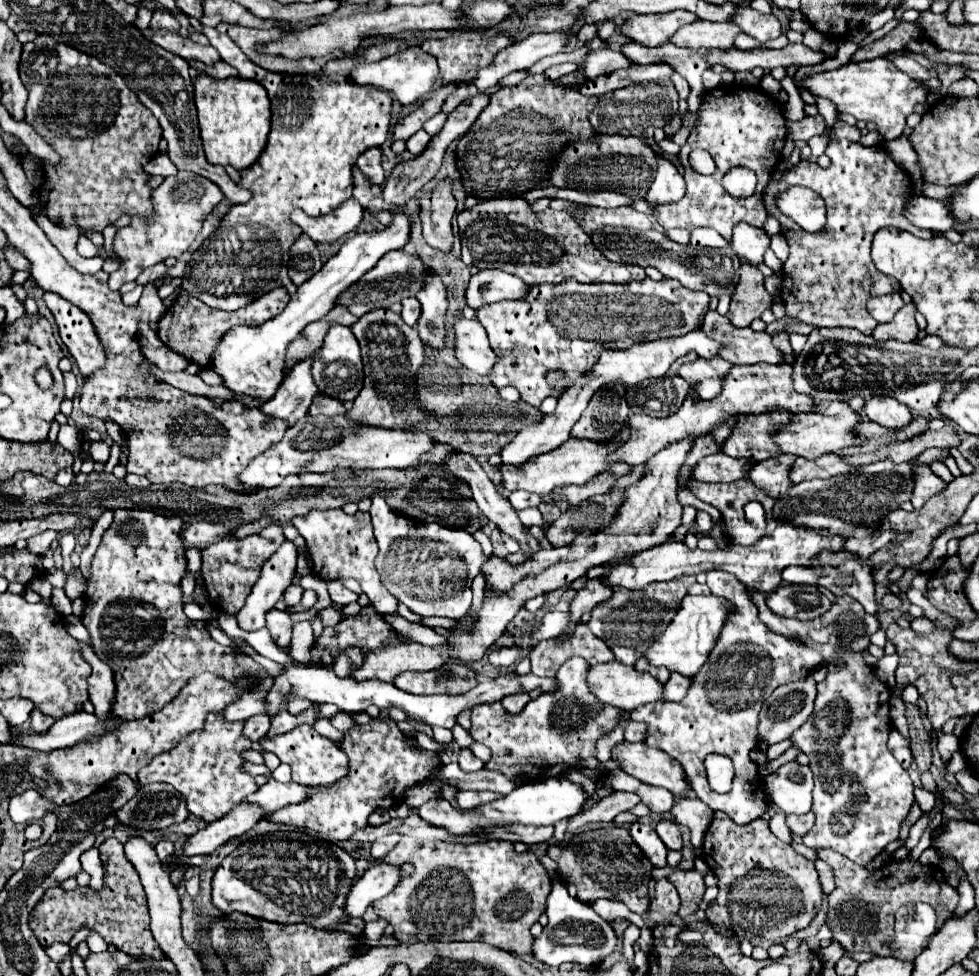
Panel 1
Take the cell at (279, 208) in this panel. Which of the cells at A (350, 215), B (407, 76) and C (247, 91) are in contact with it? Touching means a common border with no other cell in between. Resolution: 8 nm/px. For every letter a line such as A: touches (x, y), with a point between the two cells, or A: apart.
A: touches (312, 215)
B: touches (366, 84)
C: touches (270, 116)

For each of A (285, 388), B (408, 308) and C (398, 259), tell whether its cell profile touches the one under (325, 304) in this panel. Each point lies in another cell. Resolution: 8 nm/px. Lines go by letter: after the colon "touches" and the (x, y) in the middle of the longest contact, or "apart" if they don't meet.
A: touches (277, 388)
B: apart
C: touches (367, 272)

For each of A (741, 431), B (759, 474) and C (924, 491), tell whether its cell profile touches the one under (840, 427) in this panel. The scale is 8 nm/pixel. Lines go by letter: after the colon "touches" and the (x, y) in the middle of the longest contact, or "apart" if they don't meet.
A: touches (776, 432)
B: touches (790, 453)
C: apart

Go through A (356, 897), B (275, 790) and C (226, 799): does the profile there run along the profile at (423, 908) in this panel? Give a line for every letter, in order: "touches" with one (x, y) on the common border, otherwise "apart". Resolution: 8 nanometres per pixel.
A: touches (398, 881)
B: apart
C: apart

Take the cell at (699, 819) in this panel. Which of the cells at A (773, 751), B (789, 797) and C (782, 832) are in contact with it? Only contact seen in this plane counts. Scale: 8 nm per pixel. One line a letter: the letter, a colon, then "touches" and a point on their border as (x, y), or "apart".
A: apart
B: apart
C: apart

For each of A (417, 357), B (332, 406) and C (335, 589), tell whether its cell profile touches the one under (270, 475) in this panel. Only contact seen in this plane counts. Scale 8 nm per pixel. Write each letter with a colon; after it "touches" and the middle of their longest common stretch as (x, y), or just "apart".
A: touches (375, 427)
B: touches (325, 415)
C: apart

